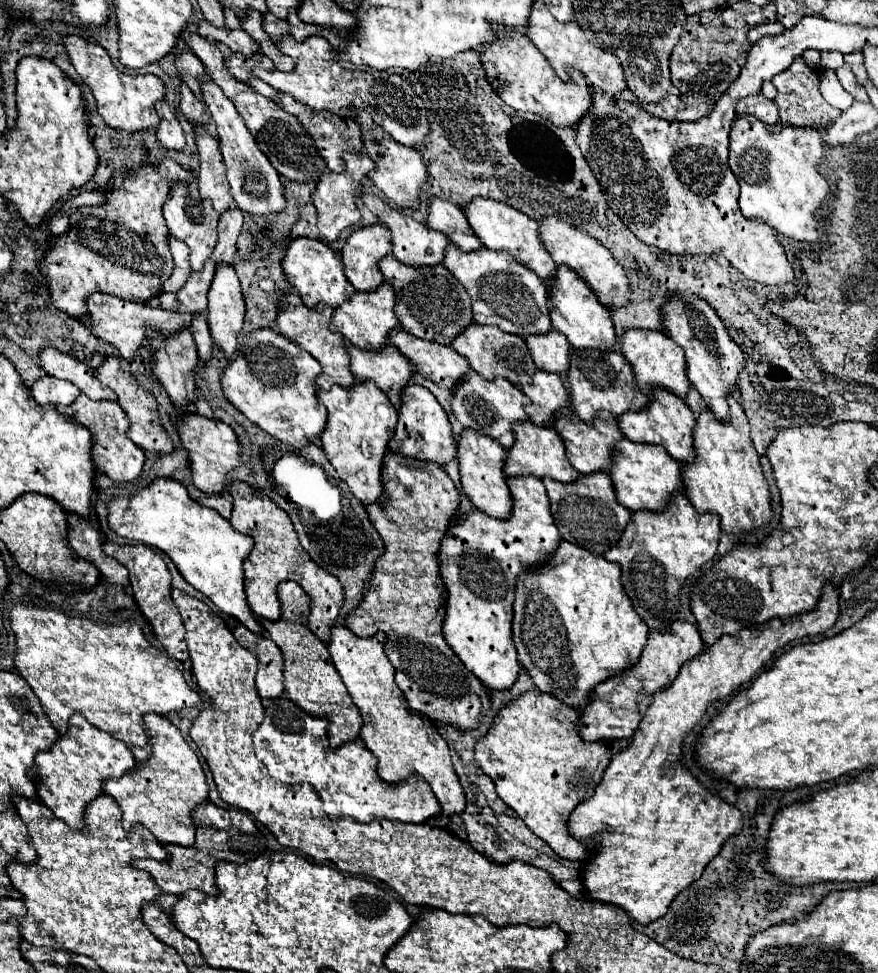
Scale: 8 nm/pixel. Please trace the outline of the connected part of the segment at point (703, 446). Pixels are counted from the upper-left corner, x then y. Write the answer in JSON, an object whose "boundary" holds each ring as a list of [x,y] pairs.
{"boundary":[[[729,396],[729,420],[717,420],[715,414],[705,408],[697,414],[693,428],[695,460],[681,464],[681,476],[685,476],[685,496],[697,508],[697,512],[717,512],[723,530],[729,534],[745,536],[751,530],[765,526],[771,512],[771,496],[763,478],[759,456],[749,438],[749,422],[741,402]]]}

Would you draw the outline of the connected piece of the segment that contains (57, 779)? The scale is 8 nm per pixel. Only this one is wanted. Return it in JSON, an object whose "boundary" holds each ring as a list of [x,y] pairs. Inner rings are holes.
{"boundary":[[[73,714],[69,718],[69,728],[65,734],[59,734],[59,740],[53,742],[53,748],[49,748],[49,752],[37,752],[37,760],[33,764],[33,772],[37,772],[37,796],[39,800],[53,810],[53,814],[63,820],[67,826],[81,830],[85,826],[83,822],[83,812],[85,806],[95,800],[101,794],[101,782],[105,778],[119,778],[125,772],[133,770],[137,766],[131,750],[121,744],[117,738],[113,738],[107,732],[101,732],[99,728],[95,728],[93,724],[89,724],[85,720],[85,716],[81,714]]]}

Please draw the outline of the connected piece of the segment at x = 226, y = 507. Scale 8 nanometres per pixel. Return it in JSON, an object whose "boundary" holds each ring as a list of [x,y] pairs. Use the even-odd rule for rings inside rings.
{"boundary":[[[223,494],[221,496],[201,496],[201,498],[197,498],[197,502],[201,506],[217,510],[223,518],[231,518],[231,500]]]}

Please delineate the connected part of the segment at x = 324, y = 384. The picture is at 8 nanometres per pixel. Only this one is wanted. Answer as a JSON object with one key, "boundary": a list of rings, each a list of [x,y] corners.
{"boundary":[[[287,294],[279,300],[279,312],[277,312],[277,320],[275,320],[275,328],[277,332],[281,332],[285,338],[289,338],[291,342],[299,344],[303,350],[307,350],[313,358],[319,360],[321,364],[321,374],[317,376],[315,384],[323,390],[329,390],[331,386],[345,386],[351,388],[355,378],[349,370],[349,354],[345,350],[345,342],[343,336],[337,332],[329,330],[329,320],[333,316],[333,308],[325,308],[325,304],[321,304],[321,308],[305,308],[303,300],[297,294]]]}

